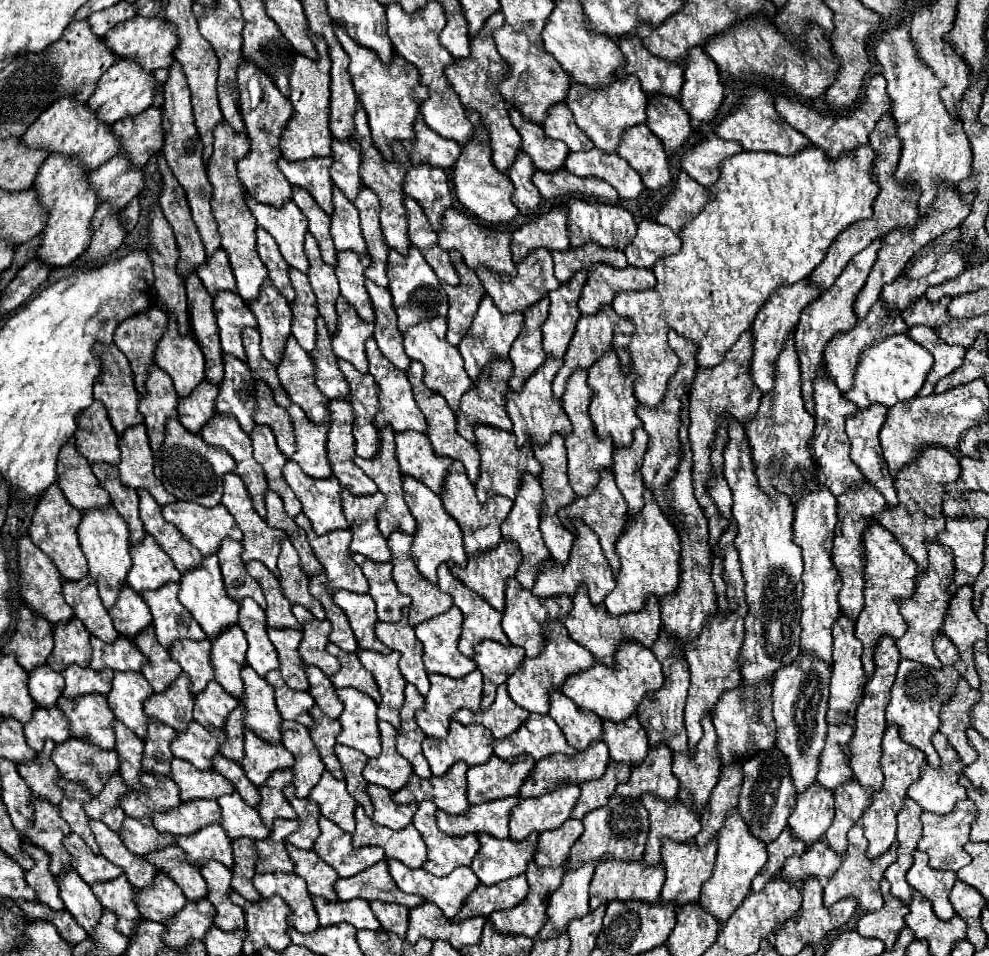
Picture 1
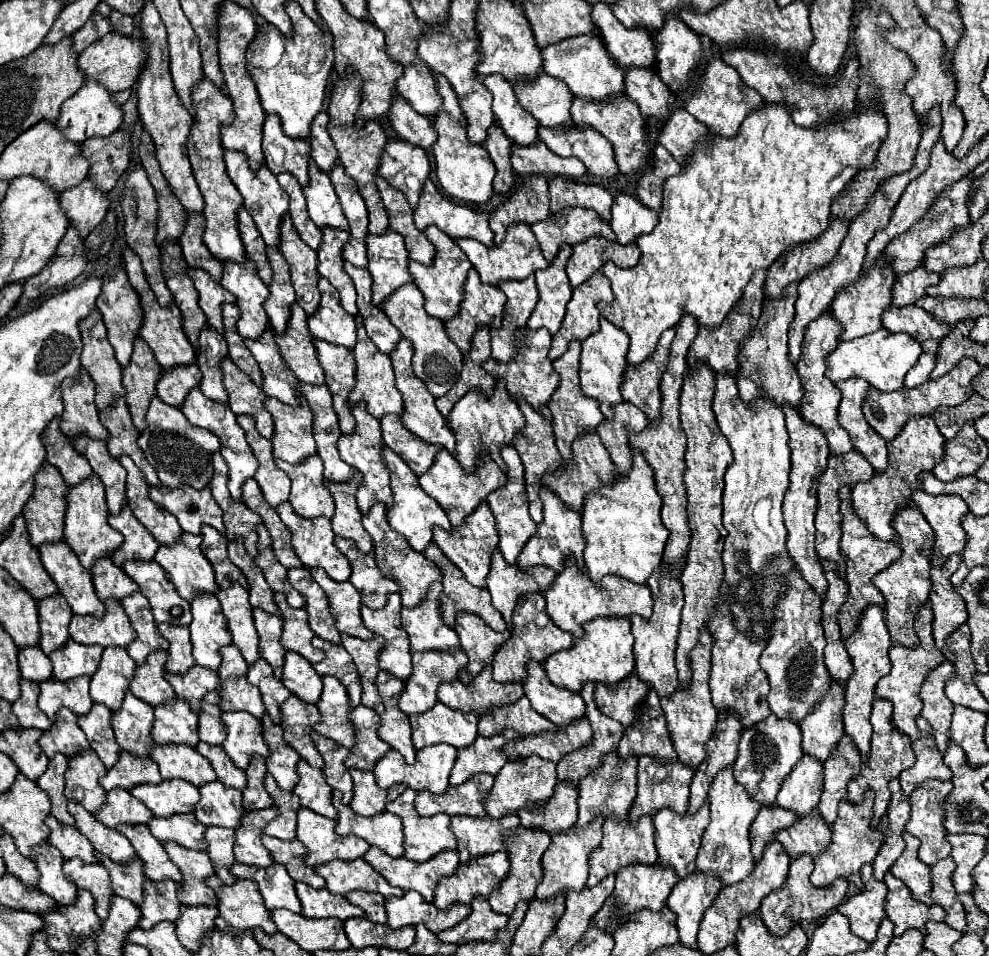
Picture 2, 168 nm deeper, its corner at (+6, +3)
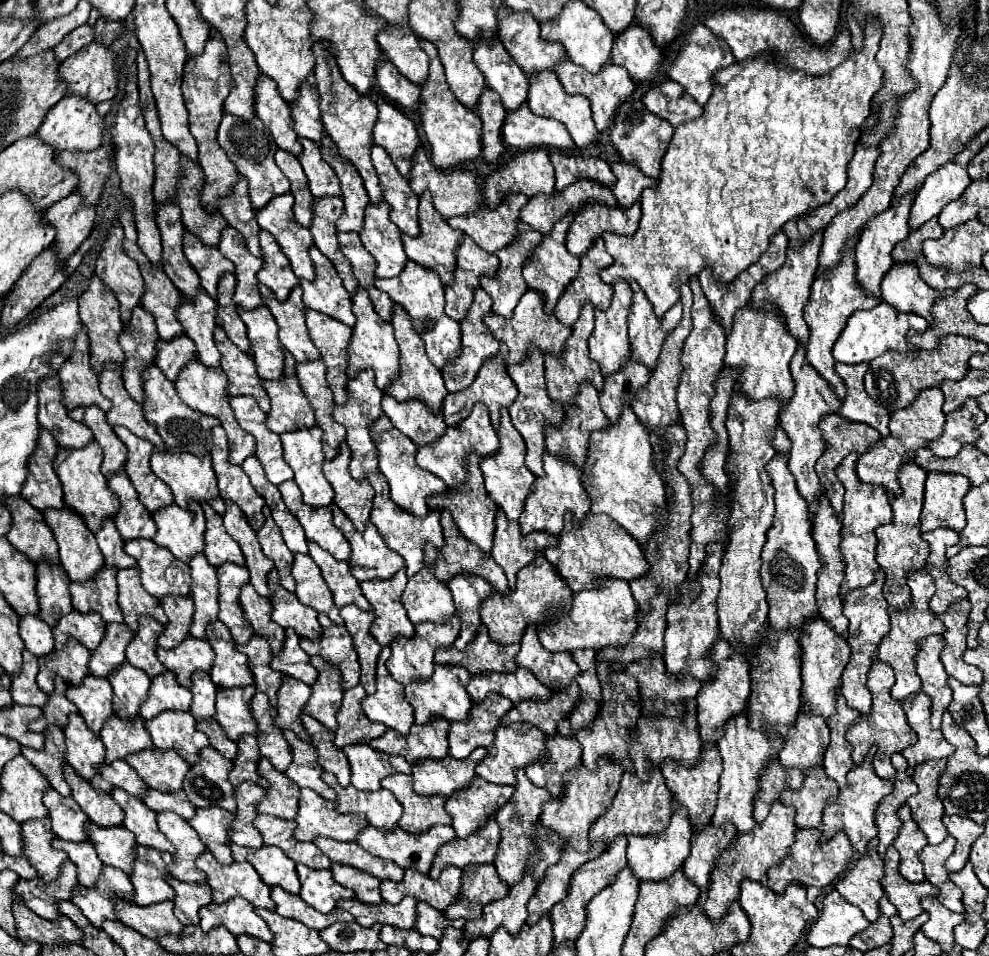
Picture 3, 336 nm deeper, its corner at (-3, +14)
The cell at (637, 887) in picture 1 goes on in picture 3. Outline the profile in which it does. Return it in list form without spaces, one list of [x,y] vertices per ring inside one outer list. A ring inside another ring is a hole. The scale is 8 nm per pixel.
[[[652,768],[646,782],[642,782],[634,772],[624,772],[612,804],[590,826],[590,840],[610,844],[618,834],[660,834],[660,830],[668,826],[668,818],[672,814],[670,800],[672,792],[668,790],[660,768]]]

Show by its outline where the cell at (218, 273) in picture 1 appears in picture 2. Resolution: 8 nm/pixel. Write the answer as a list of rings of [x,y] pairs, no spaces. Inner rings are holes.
[[[189,215],[187,221],[187,233],[183,233],[183,237],[179,239],[179,245],[183,249],[183,257],[187,261],[187,265],[191,269],[203,269],[211,275],[213,281],[221,281],[223,279],[223,265],[219,265],[219,261],[215,261],[215,257],[211,257],[211,253],[207,253],[207,247],[203,245],[203,235],[205,235],[205,217],[203,215]]]

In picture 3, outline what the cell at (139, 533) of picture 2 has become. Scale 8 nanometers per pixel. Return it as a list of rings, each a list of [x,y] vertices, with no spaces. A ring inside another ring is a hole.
[[[114,472],[108,478],[110,488],[118,494],[120,498],[120,510],[114,516],[114,524],[118,532],[122,534],[124,540],[134,540],[134,538],[154,538],[156,526],[152,522],[150,512],[138,502],[138,494],[128,480],[126,472]]]

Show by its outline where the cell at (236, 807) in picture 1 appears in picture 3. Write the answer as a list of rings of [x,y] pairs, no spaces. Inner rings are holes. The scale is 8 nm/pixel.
[[[210,746],[200,750],[198,762],[190,766],[184,778],[188,800],[198,808],[220,806],[228,812],[236,812],[236,802],[232,800],[234,786],[228,780],[228,770],[232,770],[232,764],[220,752]]]

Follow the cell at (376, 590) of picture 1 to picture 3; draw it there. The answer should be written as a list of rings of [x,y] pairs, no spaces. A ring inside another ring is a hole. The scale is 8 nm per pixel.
[[[332,504],[332,516],[336,528],[352,546],[348,564],[352,576],[358,578],[358,582],[368,578],[390,578],[392,574],[396,574],[396,570],[404,568],[404,560],[386,546],[386,542],[380,538],[380,532],[370,520],[366,524],[366,530],[358,532],[336,504]]]

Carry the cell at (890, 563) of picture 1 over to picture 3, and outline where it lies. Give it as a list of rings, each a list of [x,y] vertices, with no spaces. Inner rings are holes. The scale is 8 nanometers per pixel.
[[[850,452],[842,464],[836,468],[836,476],[838,480],[844,484],[846,494],[844,494],[844,510],[842,510],[842,542],[840,542],[840,554],[842,560],[846,564],[844,568],[844,580],[842,580],[842,598],[844,594],[848,594],[848,590],[856,590],[856,588],[864,588],[870,582],[874,582],[874,572],[878,568],[876,562],[876,526],[890,522],[892,516],[892,508],[890,508],[890,500],[886,494],[886,488],[880,484],[866,484],[856,476],[856,460],[858,454]]]

